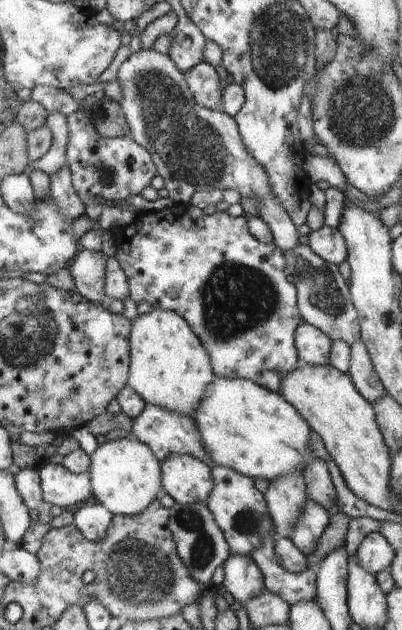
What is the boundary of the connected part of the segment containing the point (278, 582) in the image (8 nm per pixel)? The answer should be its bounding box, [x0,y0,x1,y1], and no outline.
[249,529,317,605]

